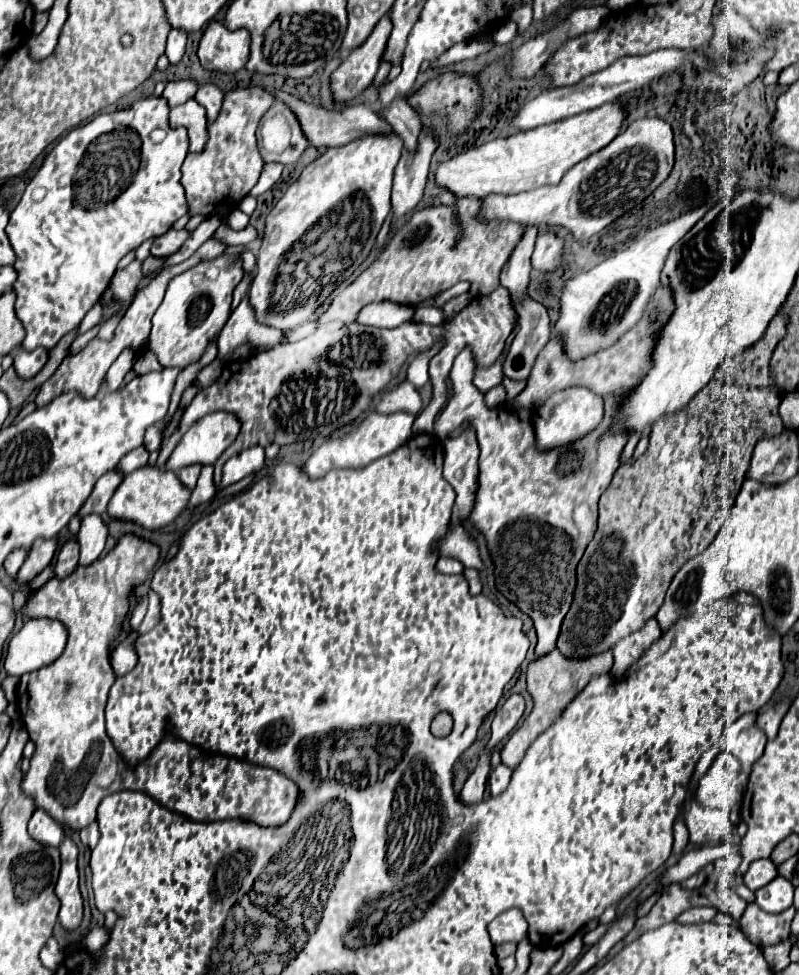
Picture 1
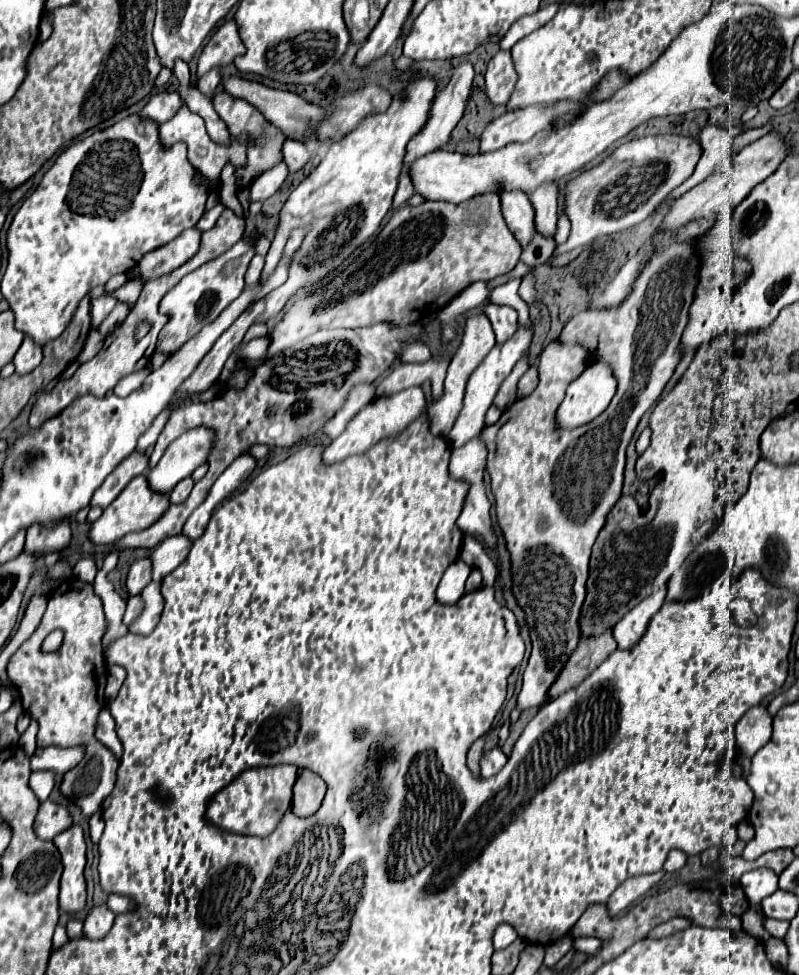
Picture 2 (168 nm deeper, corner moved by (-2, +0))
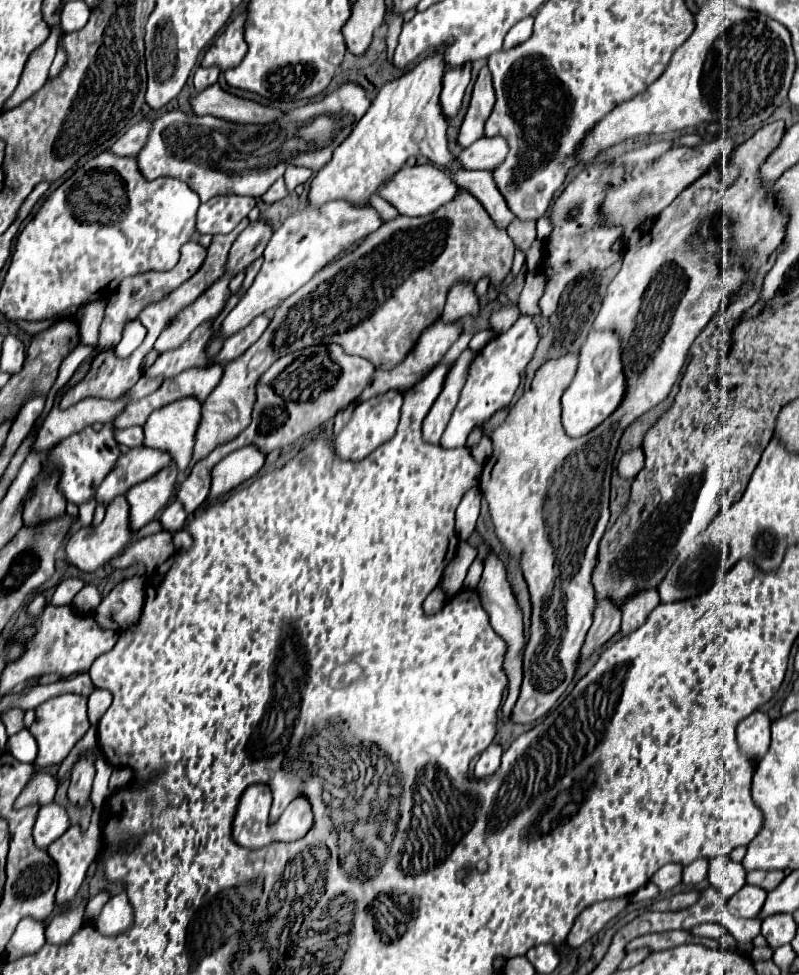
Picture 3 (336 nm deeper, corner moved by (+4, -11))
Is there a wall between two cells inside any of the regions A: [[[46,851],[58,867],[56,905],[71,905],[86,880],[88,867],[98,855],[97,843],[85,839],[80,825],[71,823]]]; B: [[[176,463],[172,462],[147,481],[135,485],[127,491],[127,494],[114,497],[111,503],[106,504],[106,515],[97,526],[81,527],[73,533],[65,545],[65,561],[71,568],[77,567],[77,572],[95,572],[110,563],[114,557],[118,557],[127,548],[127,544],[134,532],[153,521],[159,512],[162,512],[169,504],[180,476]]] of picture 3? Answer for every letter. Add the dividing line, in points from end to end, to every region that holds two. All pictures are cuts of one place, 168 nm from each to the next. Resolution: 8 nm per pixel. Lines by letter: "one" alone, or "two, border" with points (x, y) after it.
A: one
B: two, border (124, 496), (128, 504), (129, 529), (133, 532)

